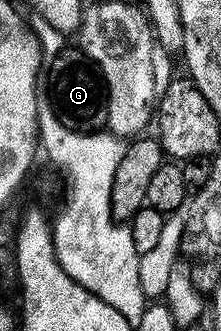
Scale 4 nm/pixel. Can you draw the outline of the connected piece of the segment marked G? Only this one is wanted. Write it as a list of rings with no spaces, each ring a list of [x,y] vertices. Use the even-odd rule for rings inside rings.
[[[64,48],[50,62],[45,70],[45,94],[57,120],[65,128],[80,130],[83,134],[102,131],[107,125],[107,91],[95,61],[80,48]]]

